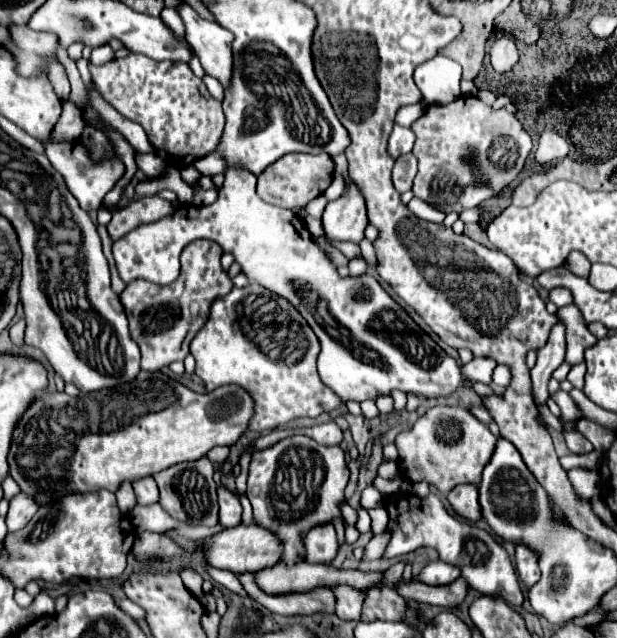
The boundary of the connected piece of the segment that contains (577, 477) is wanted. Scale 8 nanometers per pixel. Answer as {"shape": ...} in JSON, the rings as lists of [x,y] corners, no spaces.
{"shape":[[[570,469],[566,471],[568,479],[576,491],[576,495],[580,497],[580,501],[588,501],[594,493],[598,493],[598,485],[600,485],[600,477],[596,471],[590,469]]]}

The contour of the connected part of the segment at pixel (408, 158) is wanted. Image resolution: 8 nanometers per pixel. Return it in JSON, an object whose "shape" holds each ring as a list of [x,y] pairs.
{"shape":[[[412,153],[408,155],[400,155],[396,159],[396,165],[394,165],[394,171],[392,171],[392,181],[394,181],[394,187],[404,193],[404,191],[410,191],[412,189],[412,181],[416,177],[416,157]]]}

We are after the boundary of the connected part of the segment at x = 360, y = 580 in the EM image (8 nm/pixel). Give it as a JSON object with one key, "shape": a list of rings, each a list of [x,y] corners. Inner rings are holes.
{"shape":[[[300,561],[296,565],[276,565],[274,569],[262,569],[262,573],[254,573],[258,577],[258,585],[266,589],[266,593],[288,593],[290,589],[314,589],[326,585],[366,585],[366,589],[374,587],[374,581],[382,579],[382,573],[360,573],[360,571],[342,571],[330,565],[314,565],[308,561]]]}

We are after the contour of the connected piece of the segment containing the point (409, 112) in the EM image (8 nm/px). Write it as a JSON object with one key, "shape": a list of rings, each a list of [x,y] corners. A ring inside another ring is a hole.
{"shape":[[[424,101],[402,107],[402,109],[398,111],[398,115],[396,115],[396,123],[398,123],[398,125],[406,125],[406,127],[410,127],[416,119],[420,119],[420,117],[424,115],[426,107],[428,107],[428,105],[426,105]]]}

